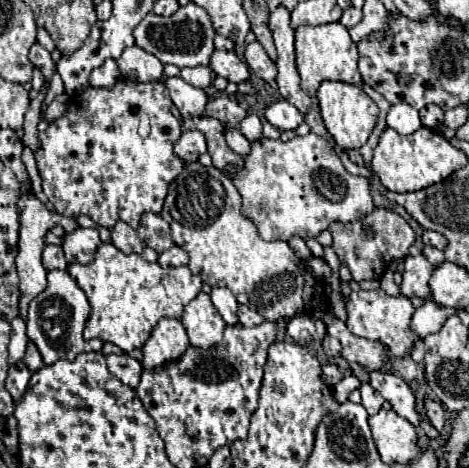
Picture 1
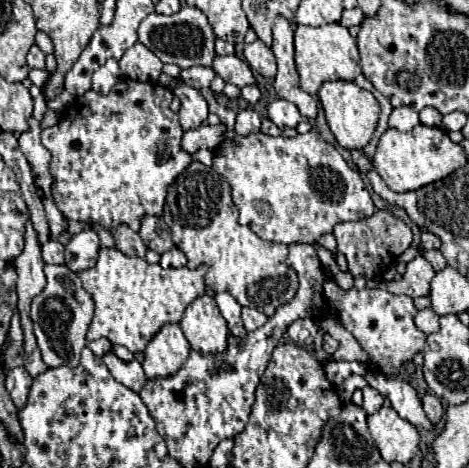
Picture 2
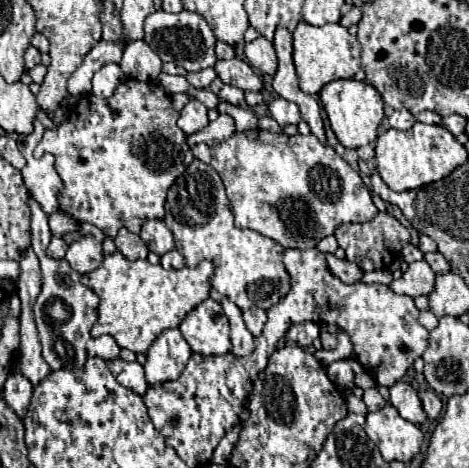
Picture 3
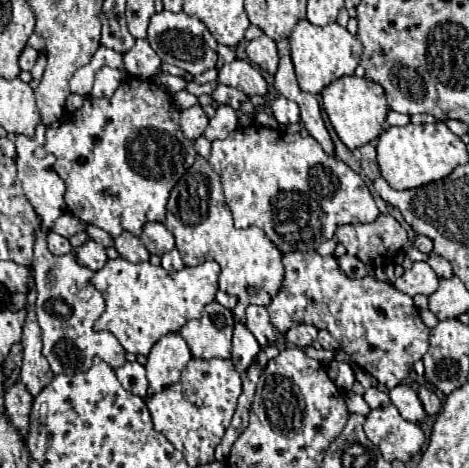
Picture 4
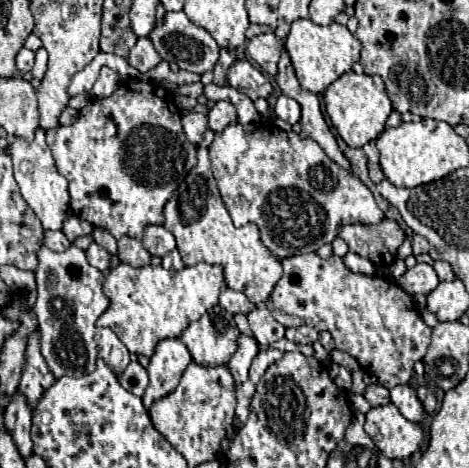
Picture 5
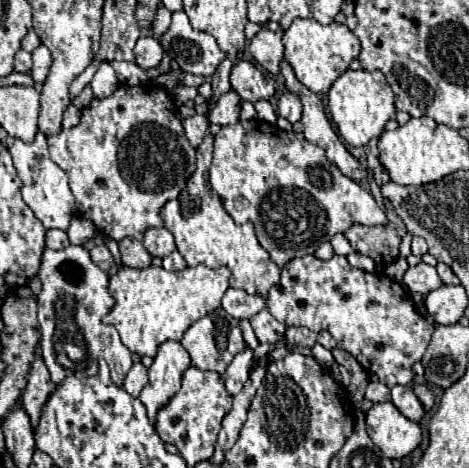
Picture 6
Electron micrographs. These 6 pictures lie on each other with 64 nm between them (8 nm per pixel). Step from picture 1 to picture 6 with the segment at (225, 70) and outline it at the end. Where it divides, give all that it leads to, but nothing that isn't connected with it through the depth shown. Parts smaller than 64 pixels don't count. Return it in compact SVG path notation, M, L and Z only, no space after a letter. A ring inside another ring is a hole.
M240 60L230 74L232 88L242 96L242 100L258 102L258 100L270 100L274 96L274 80L264 76L252 62Z

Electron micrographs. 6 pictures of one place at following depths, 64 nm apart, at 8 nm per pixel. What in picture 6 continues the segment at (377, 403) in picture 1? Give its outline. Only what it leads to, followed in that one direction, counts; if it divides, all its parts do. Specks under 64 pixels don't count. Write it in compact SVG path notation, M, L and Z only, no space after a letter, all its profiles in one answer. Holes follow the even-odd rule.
M372 380L366 388L366 398L372 400L374 404L376 402L388 402L390 400L390 388L384 384L384 382L376 382Z

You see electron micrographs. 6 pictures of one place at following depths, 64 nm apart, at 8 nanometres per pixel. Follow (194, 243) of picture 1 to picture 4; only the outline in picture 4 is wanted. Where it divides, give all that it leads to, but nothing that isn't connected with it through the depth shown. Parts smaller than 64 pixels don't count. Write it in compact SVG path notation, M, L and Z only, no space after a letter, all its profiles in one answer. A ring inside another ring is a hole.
M202 156L196 158L194 166L184 174L184 178L170 192L166 204L166 228L176 238L176 248L186 266L198 266L200 262L212 258L220 264L220 290L234 294L240 302L234 308L234 318L242 322L242 312L248 304L268 306L270 298L280 292L284 280L282 254L278 248L260 232L256 226L244 230L234 228L232 214L226 206L220 178Z

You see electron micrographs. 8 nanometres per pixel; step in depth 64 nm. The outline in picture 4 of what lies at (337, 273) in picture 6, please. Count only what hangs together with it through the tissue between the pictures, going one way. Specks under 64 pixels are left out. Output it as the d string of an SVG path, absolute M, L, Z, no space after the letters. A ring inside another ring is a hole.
M316 250L284 254L282 262L284 262L282 290L268 304L272 324L280 332L286 332L298 324L312 324L318 330L328 330L336 338L340 350L346 352L364 372L372 374L388 390L398 386L410 374L414 362L418 362L426 354L430 330L422 324L418 308L414 306L408 294L376 278L348 278L340 270L336 256L320 256Z

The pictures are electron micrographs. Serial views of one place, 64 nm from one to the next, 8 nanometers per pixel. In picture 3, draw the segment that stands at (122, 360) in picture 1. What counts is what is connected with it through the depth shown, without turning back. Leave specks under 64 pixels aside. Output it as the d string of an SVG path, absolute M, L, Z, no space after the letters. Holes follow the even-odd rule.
M120 358L108 362L108 368L110 372L114 374L114 378L126 386L128 390L144 396L146 394L146 388L148 388L148 382L144 378L144 368L138 364L138 362L124 362Z

